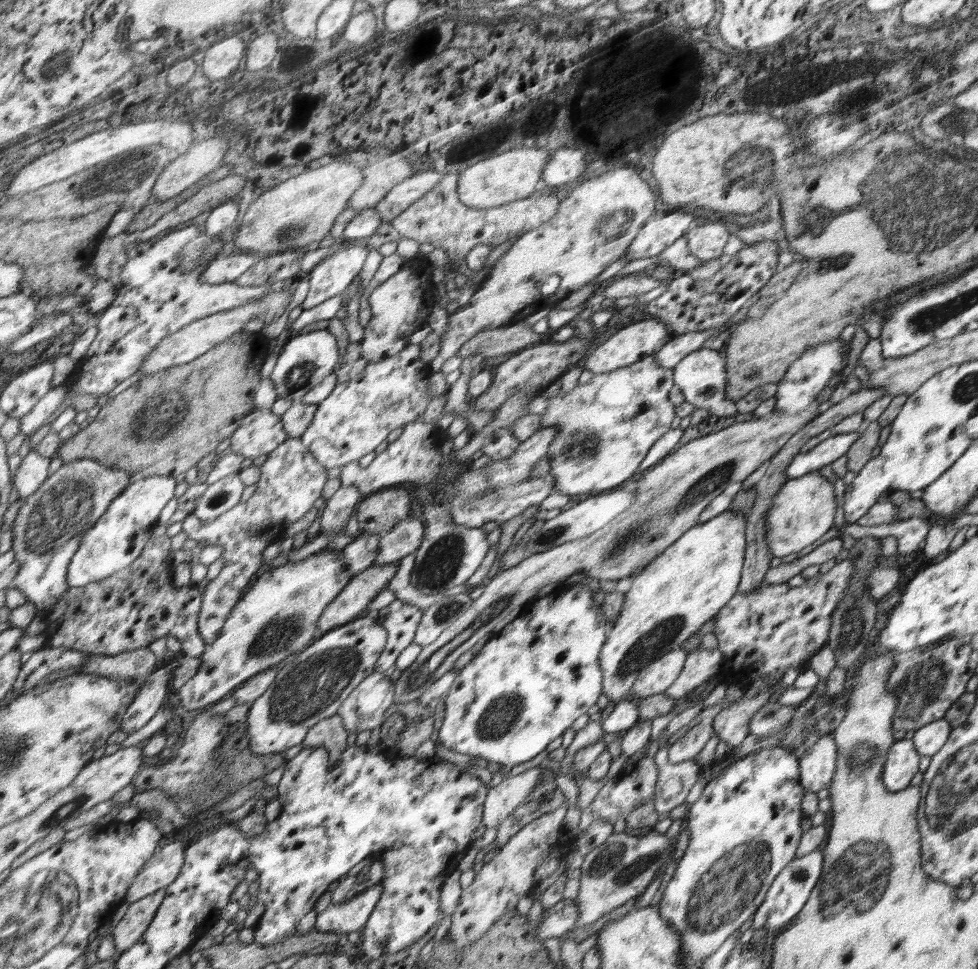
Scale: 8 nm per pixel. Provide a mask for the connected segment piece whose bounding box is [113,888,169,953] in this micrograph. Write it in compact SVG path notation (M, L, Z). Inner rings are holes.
M164 888L156 894L127 906L120 915L119 924L113 932L116 950L124 953L142 940L154 919L157 918L158 911L161 910L168 894L168 888Z

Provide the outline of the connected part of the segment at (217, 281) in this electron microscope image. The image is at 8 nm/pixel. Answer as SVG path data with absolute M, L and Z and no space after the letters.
M232 254L220 256L203 275L203 281L216 286L236 285L242 274L256 264L250 254Z

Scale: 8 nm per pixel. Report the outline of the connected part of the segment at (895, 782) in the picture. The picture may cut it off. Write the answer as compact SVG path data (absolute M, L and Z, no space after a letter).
M897 740L886 756L883 780L889 792L900 792L906 789L914 774L918 772L920 754L912 740Z

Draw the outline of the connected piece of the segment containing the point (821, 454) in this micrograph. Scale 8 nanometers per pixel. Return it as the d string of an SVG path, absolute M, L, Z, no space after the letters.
M863 419L860 428L854 432L837 435L824 435L823 439L808 452L800 452L792 458L790 464L786 464L784 475L786 478L796 478L804 476L810 472L818 471L826 464L831 464L840 456L848 452L848 448L854 444L864 434L868 426L868 421Z

